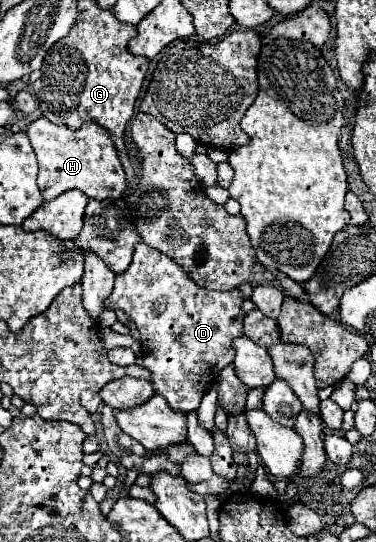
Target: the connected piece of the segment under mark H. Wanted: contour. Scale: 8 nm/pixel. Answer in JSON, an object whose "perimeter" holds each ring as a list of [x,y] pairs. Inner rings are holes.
{"perimeter":[[[40,117],[30,123],[26,131],[38,165],[38,187],[42,197],[54,199],[68,189],[84,191],[92,199],[108,199],[108,197],[122,197],[126,191],[126,173],[116,153],[116,147],[106,133],[100,129],[96,121],[82,121],[80,129],[66,129],[66,125],[54,125],[46,117]]]}

